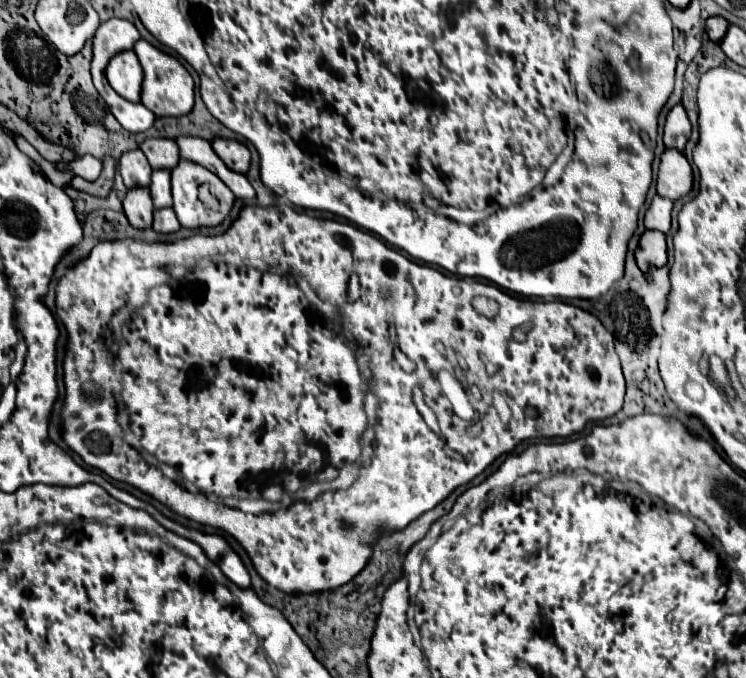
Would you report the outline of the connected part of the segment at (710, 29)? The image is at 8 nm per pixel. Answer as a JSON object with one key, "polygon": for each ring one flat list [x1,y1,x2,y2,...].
{"polygon":[[713,16,713,18,705,20,705,32,713,42,719,42,725,36,727,26,729,26,729,22,725,18,719,18,719,16]]}

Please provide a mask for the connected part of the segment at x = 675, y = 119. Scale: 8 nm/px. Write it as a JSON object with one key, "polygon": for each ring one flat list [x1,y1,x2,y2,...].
{"polygon":[[677,104,669,112,667,122,665,122,665,134,663,134,665,148,675,148,675,150,683,152,689,136,691,136,691,124,689,124,687,112,681,104]]}

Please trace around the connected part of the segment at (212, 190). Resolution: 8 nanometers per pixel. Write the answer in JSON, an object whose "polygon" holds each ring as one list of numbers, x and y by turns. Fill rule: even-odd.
{"polygon":[[179,160,179,164,171,170,171,190,173,190,173,210,177,214,177,220,181,222,183,228,191,230,219,226,231,214,235,202,233,192,211,170,185,160],[201,188,205,188,207,192,203,194]]}

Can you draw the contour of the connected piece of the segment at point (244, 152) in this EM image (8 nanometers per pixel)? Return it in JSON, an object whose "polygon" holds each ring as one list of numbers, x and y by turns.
{"polygon":[[215,138,213,140,213,150,215,154,225,162,225,166,233,172,245,174,249,170,249,162,251,162,251,152,245,144,237,142,237,140,223,140,223,138]]}

